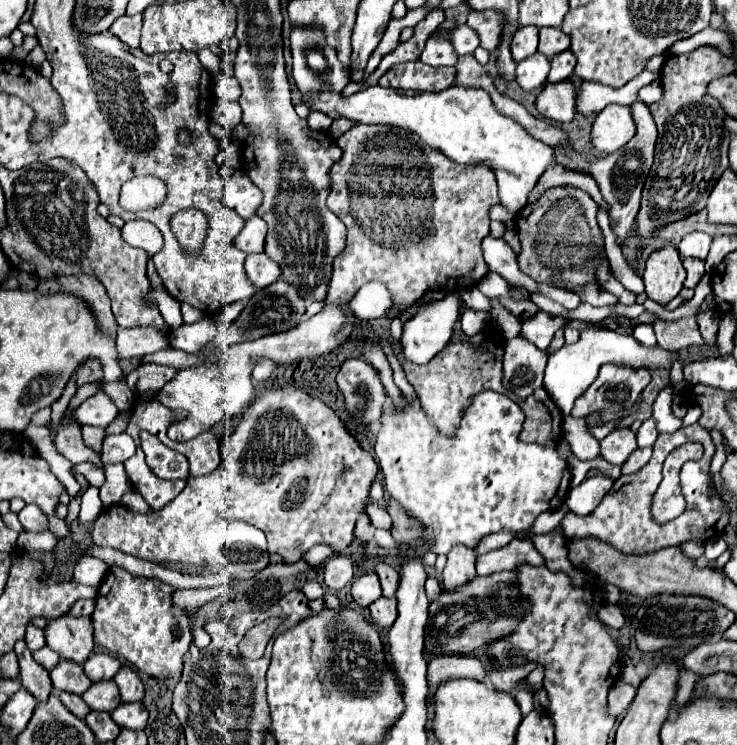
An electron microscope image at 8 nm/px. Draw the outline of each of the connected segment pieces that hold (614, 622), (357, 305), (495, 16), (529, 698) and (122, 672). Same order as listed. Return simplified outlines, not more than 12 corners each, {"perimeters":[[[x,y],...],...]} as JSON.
{"perimeters":[[[600,606],[598,618],[610,628],[626,622],[616,606]],[[382,282],[364,284],[350,302],[360,320],[378,320],[392,306]],[[470,12],[466,24],[488,52],[500,42],[502,16]],[[518,690],[514,694],[525,717],[534,709],[534,693]],[[122,666],[114,676],[122,702],[144,698],[142,680]]]}

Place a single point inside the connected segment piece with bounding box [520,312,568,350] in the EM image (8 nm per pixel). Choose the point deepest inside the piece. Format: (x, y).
(539, 329)

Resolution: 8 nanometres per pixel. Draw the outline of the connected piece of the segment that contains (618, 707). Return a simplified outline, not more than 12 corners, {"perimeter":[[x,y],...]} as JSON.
{"perimeter":[[617,680],[608,692],[606,712],[624,714],[636,688]]}

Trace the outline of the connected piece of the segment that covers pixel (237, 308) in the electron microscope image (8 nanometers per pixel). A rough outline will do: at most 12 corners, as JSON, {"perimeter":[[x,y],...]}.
{"perimeter":[[242,302],[228,304],[214,318],[232,322],[242,312]]}

